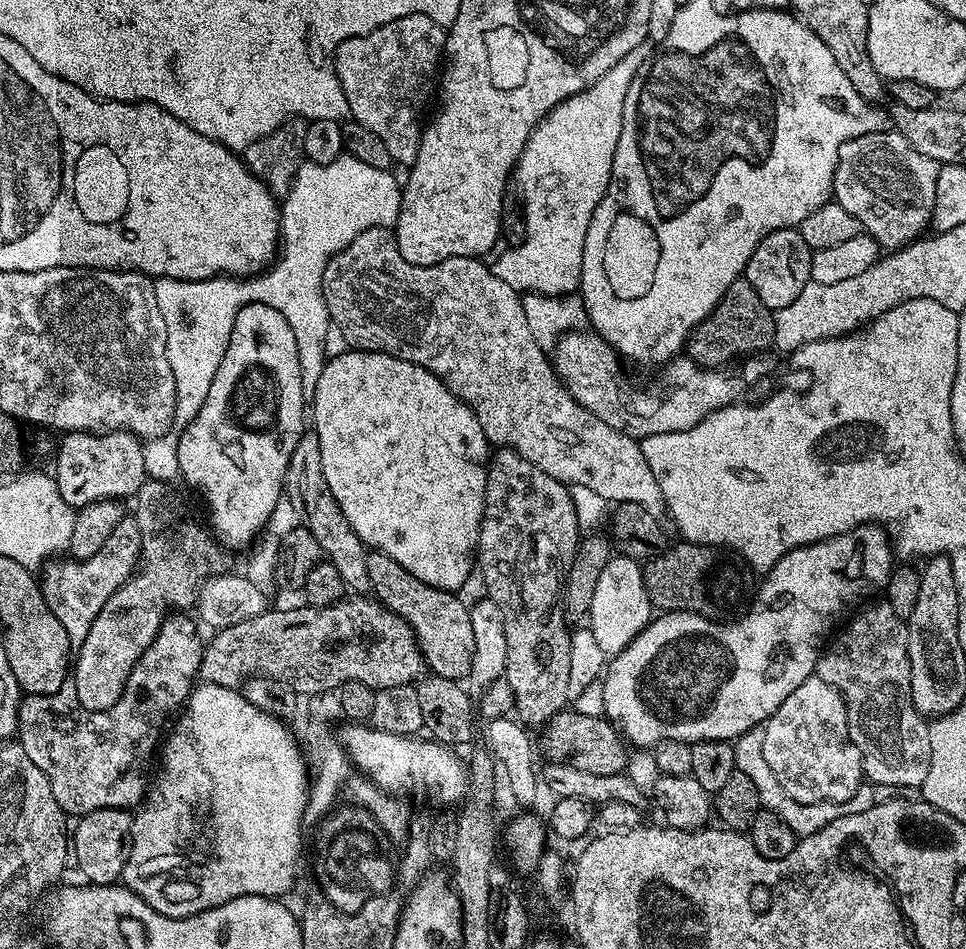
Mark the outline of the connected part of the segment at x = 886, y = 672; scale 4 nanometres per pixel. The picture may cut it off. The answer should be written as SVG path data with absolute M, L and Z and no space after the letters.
M887 602L872 604L865 612L860 612L852 621L847 621L848 629L844 640L836 640L821 655L816 663L815 675L842 694L848 711L848 734L862 754L865 777L873 785L906 786L913 790L923 789L926 773L930 770L930 734L925 717L912 705L910 690L910 658L908 657L908 626Z

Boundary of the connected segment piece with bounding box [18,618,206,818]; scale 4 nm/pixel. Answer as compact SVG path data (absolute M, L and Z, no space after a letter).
M165 619L142 658L132 668L132 672L124 683L124 692L120 700L105 712L85 712L76 720L76 709L80 706L75 683L69 682L54 694L45 696L25 695L18 710L18 743L24 747L30 762L38 766L46 774L50 782L50 790L54 790L54 798L58 806L72 818L85 816L88 812L103 808L122 808L132 810L143 801L146 789L150 784L148 767L152 764L152 755L157 755L161 743L160 731L168 720L168 715L179 709L194 691L200 674L200 663L204 658L205 641L200 641L196 633L197 625L188 620Z

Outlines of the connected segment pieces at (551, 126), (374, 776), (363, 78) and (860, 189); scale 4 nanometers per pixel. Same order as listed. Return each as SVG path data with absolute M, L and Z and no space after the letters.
M644 44L634 46L626 58L622 58L615 66L610 66L594 86L566 98L554 110L550 110L532 129L530 138L522 150L514 169L514 180L520 183L520 192L524 212L576 212L576 240L586 236L584 224L590 226L588 212L594 214L592 204L598 206L608 192L608 183L612 177L612 159L618 146L618 138L622 134L622 114L626 106L626 94L630 94L630 82L634 82L634 74L648 61L650 52Z
M352 722L344 732L342 748L348 759L364 776L377 784L382 791L402 794L406 788L421 784L440 806L456 806L467 797L468 773L466 764L455 756L447 744L431 738L399 736L383 732L364 722Z
M406 14L402 18L394 18L394 22L386 22L370 30L370 34L346 38L344 44L336 47L334 57L336 73L338 82L342 82L342 90L346 94L351 119L366 126L366 130L378 134L378 138L382 138L382 146L390 150L390 158L397 165L410 166L416 161L422 135L420 115L423 114L428 99L431 96L433 99L437 91L445 43L445 25L434 22L434 18L426 18L426 14Z
M895 130L886 132L865 132L857 134L850 142L846 142L838 150L838 166L834 170L834 182L832 183L832 196L835 203L842 206L842 210L850 210L850 214L854 214L854 218L858 218L861 229L867 235L872 236L880 244L884 250L899 250L906 244L911 244L913 240L919 240L929 231L932 223L932 211L934 210L934 186L938 186L938 170L940 165L935 160L926 158L926 154L918 154L918 150L914 150L914 146L910 146L906 142L906 138L902 138L902 134Z

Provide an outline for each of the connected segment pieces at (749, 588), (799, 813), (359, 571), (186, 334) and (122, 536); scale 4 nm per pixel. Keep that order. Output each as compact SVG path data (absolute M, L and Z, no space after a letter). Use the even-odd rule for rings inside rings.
M673 543L643 565L644 585L653 609L701 612L716 618L721 615L719 612L728 612L753 595L754 573L741 556L720 546L679 543Z
M763 727L752 728L746 734L736 737L734 741L736 770L746 774L746 778L750 778L750 782L754 782L754 786L758 790L761 809L778 814L778 818L782 818L782 822L786 822L786 826L790 826L790 830L795 836L799 838L814 834L818 830L822 830L822 826L830 826L830 822L834 822L834 818L842 818L848 812L850 814L862 814L862 810L866 807L866 796L863 791L856 792L846 803L842 804L831 802L803 804L788 797L786 790L782 790L778 778L774 778L774 770L770 770L770 765L766 762L766 754L762 754L763 737Z
M305 430L300 436L298 446L294 446L294 454L290 454L288 469L284 475L284 492L298 510L300 527L310 530L314 534L321 553L326 557L327 563L338 569L342 574L345 585L352 588L353 593L371 593L370 578L366 574L366 545L354 534L354 526L346 522L346 514L342 514L342 506L330 494L330 486L326 486L326 474L322 474L322 446L318 446L315 431Z
M319 220L312 224L310 238L286 238L275 263L254 276L233 278L223 275L212 280L175 280L161 276L155 281L154 298L158 298L158 310L162 310L162 322L166 322L166 358L176 387L174 424L177 429L187 428L198 410L202 410L210 382L214 382L214 374L218 374L218 366L222 366L234 330L234 318L238 318L242 306L274 306L274 310L290 322L294 342L298 342L298 362L304 360L302 388L314 392L318 378L322 378L326 359L323 343L330 323L322 278L328 261L336 255L334 246L330 246L329 240L322 235L325 230L326 226Z
M126 518L118 522L118 526L114 526L114 534L106 538L106 546L102 546L102 550L94 554L94 558L56 558L44 565L39 577L40 589L46 598L46 606L54 610L54 618L58 618L58 622L64 620L62 626L66 634L72 632L70 640L76 640L79 646L82 646L80 640L86 642L84 632L90 634L88 624L94 626L94 620L84 620L84 616L98 618L98 610L106 606L110 594L114 594L132 577L140 562L141 546L142 534L138 534L135 519ZM128 556L132 556L132 560L128 560Z

